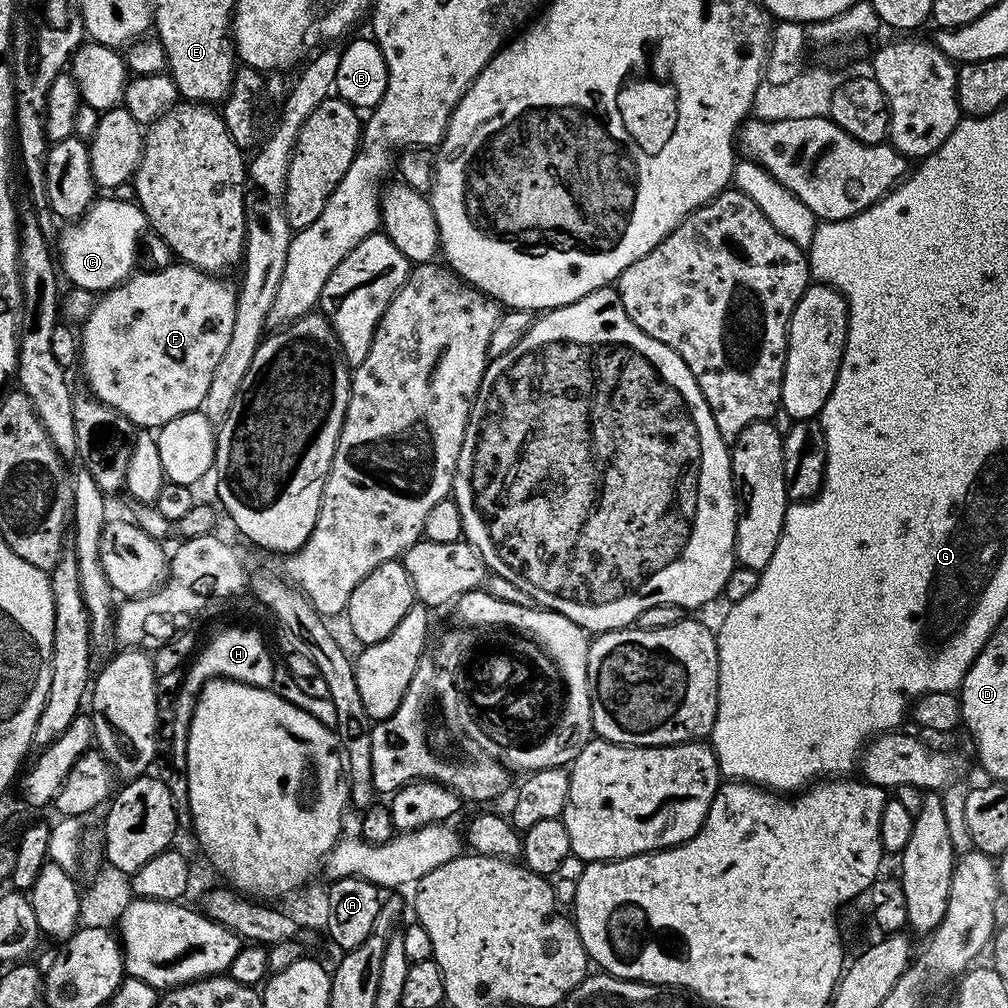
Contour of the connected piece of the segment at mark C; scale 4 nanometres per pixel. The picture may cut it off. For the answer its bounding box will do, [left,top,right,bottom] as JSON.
[58,199,146,294]

